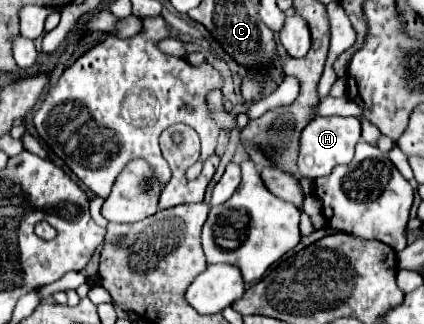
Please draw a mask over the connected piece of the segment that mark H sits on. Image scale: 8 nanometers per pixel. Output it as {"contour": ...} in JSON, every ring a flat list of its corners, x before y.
{"contour":[[316,117,300,135,298,171,304,177,318,179,330,175,336,165,348,165,354,157,354,147,360,141,360,119,358,117]]}

